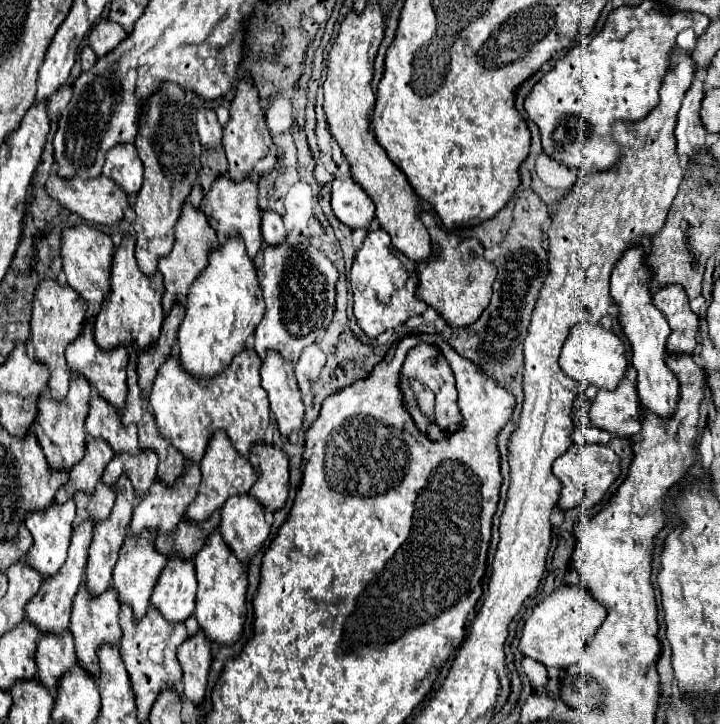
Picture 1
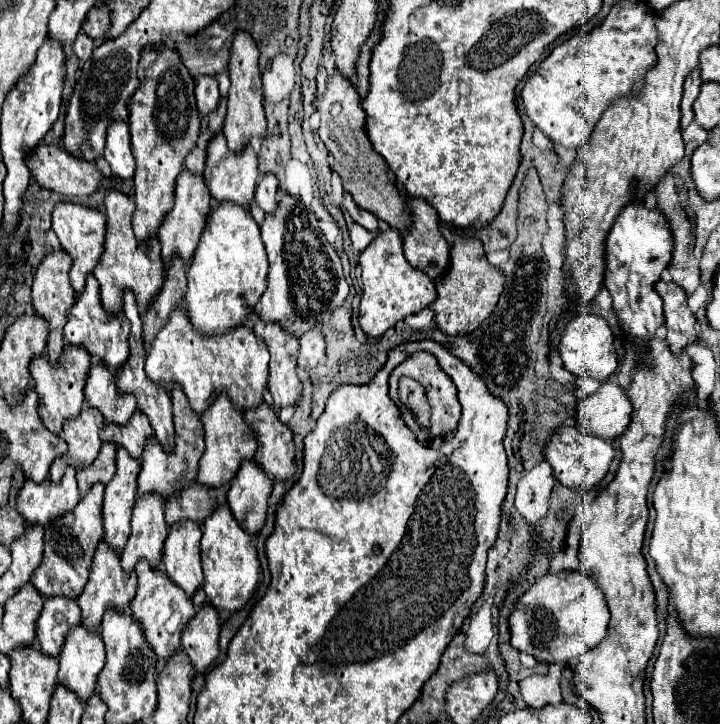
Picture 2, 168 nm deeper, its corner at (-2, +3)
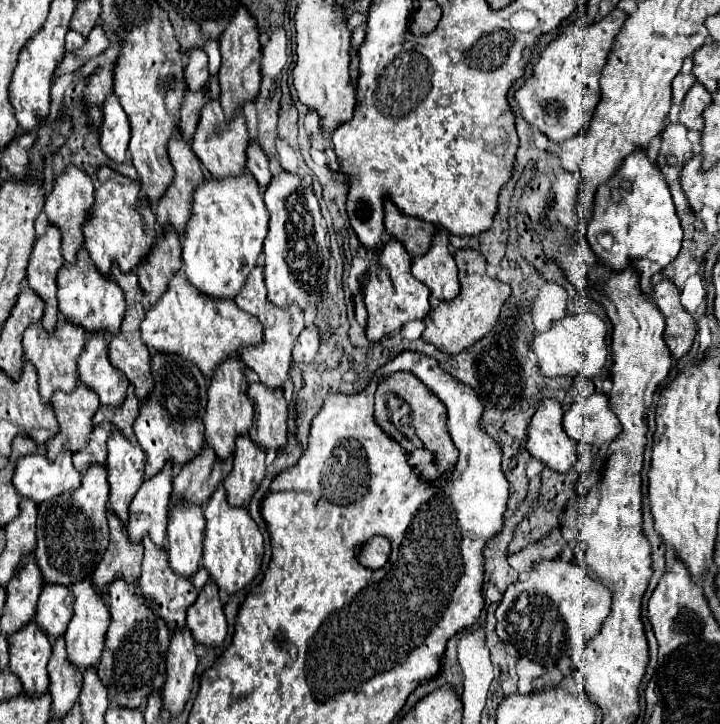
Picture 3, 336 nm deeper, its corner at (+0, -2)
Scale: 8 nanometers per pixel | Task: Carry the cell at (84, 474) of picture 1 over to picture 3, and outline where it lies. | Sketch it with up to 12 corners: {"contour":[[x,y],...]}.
{"contour":[[77,383],[73,393],[55,393],[59,421],[47,459],[61,449],[85,447],[99,409],[99,397]]}

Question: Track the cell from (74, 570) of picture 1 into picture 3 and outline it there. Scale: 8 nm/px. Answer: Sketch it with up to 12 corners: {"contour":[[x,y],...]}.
{"contour":[[107,467],[39,505],[45,583],[89,577],[109,545]]}

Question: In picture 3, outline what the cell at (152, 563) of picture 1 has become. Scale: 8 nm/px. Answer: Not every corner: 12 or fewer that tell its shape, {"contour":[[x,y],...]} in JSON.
{"contour":[[173,461],[143,481],[127,521],[131,541],[163,545]]}

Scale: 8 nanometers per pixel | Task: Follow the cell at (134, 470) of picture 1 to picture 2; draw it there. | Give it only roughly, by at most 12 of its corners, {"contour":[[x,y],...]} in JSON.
{"contour":[[137,410],[129,424],[105,424],[103,442],[115,442],[141,460],[153,436],[149,420]]}

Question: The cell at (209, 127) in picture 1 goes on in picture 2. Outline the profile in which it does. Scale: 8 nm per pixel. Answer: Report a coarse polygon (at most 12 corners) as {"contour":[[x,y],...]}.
{"contour":[[201,76],[195,86],[201,116],[219,104],[217,80]]}

